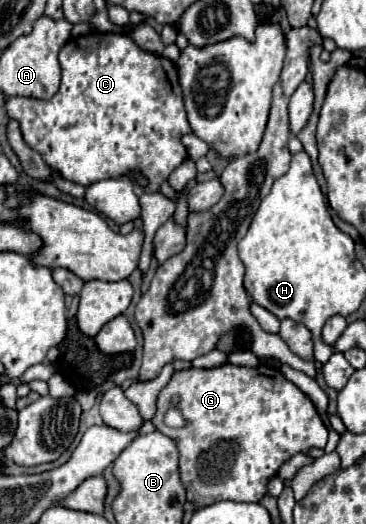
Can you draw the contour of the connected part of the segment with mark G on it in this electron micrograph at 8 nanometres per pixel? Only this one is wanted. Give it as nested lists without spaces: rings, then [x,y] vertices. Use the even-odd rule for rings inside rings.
[[[225,364],[211,370],[191,368],[175,372],[171,382],[159,394],[157,414],[153,418],[153,424],[179,448],[181,480],[187,488],[187,500],[193,502],[197,508],[221,500],[259,502],[267,494],[269,480],[277,474],[277,470],[285,460],[289,460],[293,454],[307,452],[309,448],[325,448],[327,444],[327,426],[317,414],[313,402],[295,384],[291,384],[279,370],[273,370],[269,366],[239,368],[233,364]],[[173,394],[181,398],[179,410],[189,420],[187,428],[169,428],[163,422],[163,416],[167,412]]]

